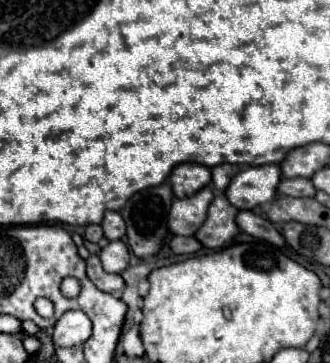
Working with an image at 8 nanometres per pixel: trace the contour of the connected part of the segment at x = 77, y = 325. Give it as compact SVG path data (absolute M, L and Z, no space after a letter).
M68 311L54 325L54 345L74 347L92 335L92 321L84 311Z

